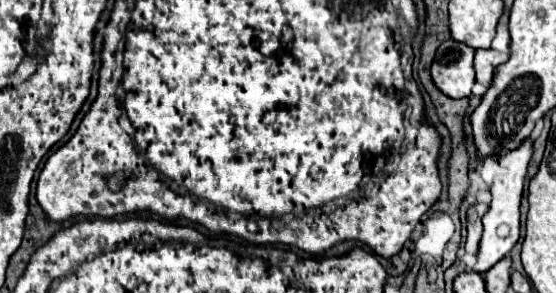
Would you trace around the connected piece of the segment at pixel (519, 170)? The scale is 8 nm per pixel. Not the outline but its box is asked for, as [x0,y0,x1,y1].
[474,140,532,274]

